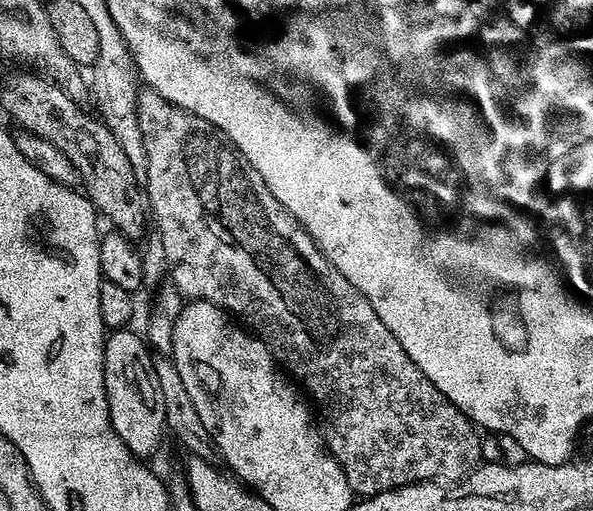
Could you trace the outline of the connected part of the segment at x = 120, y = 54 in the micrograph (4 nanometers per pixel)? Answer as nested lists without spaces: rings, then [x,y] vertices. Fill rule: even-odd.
[[[112,23],[99,28],[100,43],[102,50],[98,52],[98,60],[96,62],[96,70],[94,81],[92,77],[92,93],[98,96],[97,116],[112,131],[112,135],[116,135],[116,143],[120,143],[120,148],[124,150],[124,155],[128,159],[128,163],[132,163],[132,171],[136,175],[139,183],[145,182],[146,179],[146,156],[144,155],[144,137],[140,135],[140,127],[138,126],[138,95],[140,92],[140,81],[136,76],[134,67],[134,58],[131,57],[129,49],[126,48],[126,42],[118,36],[118,28]]]

